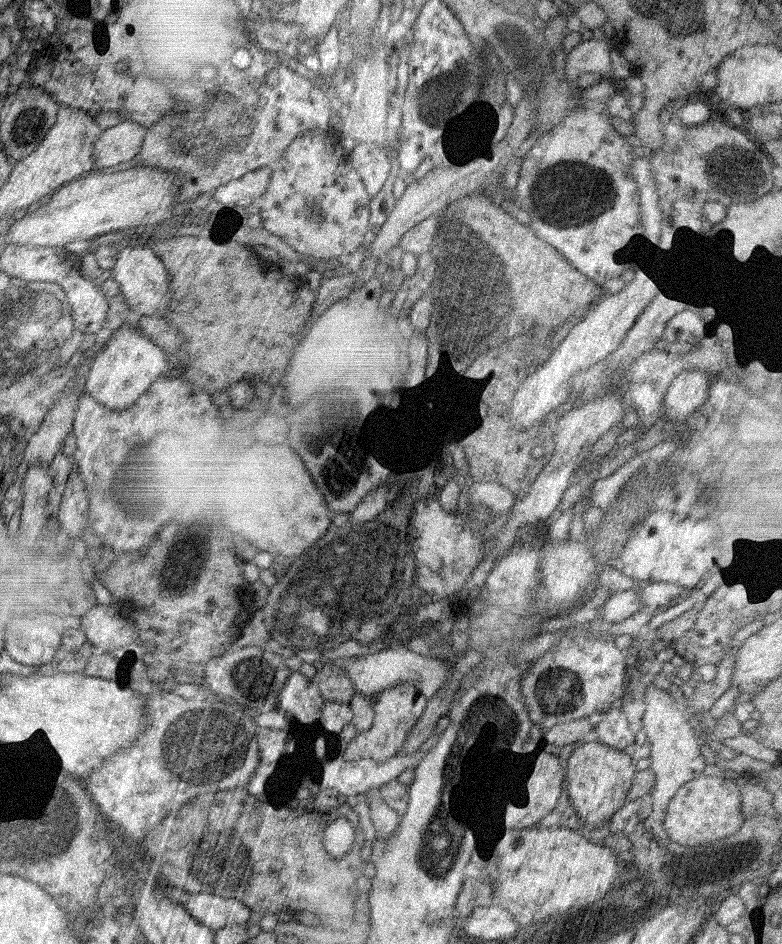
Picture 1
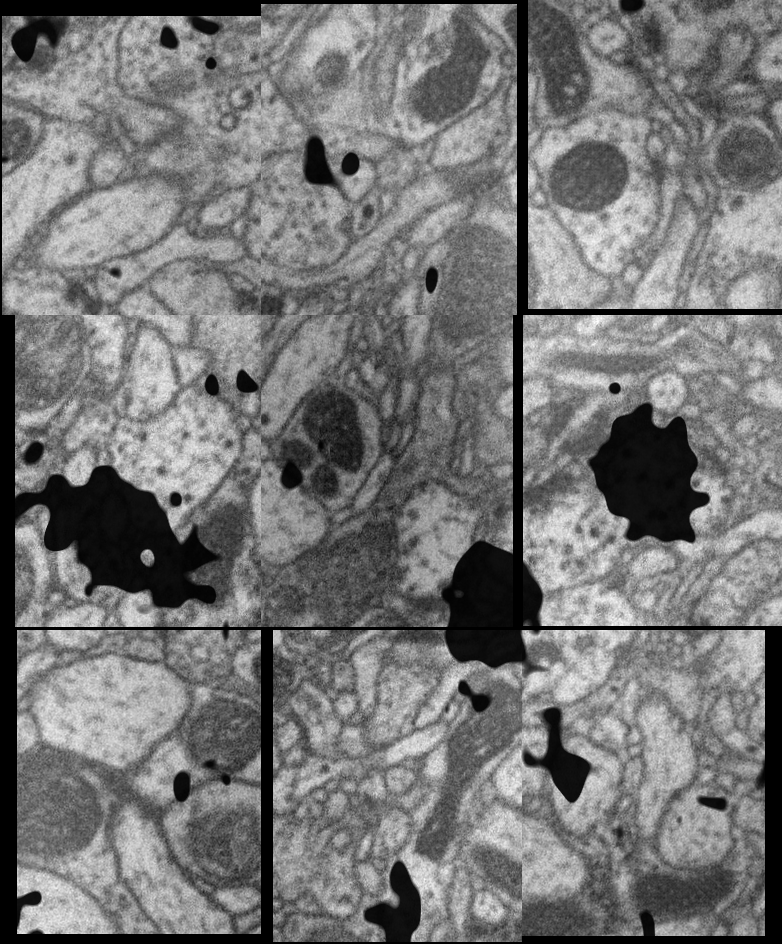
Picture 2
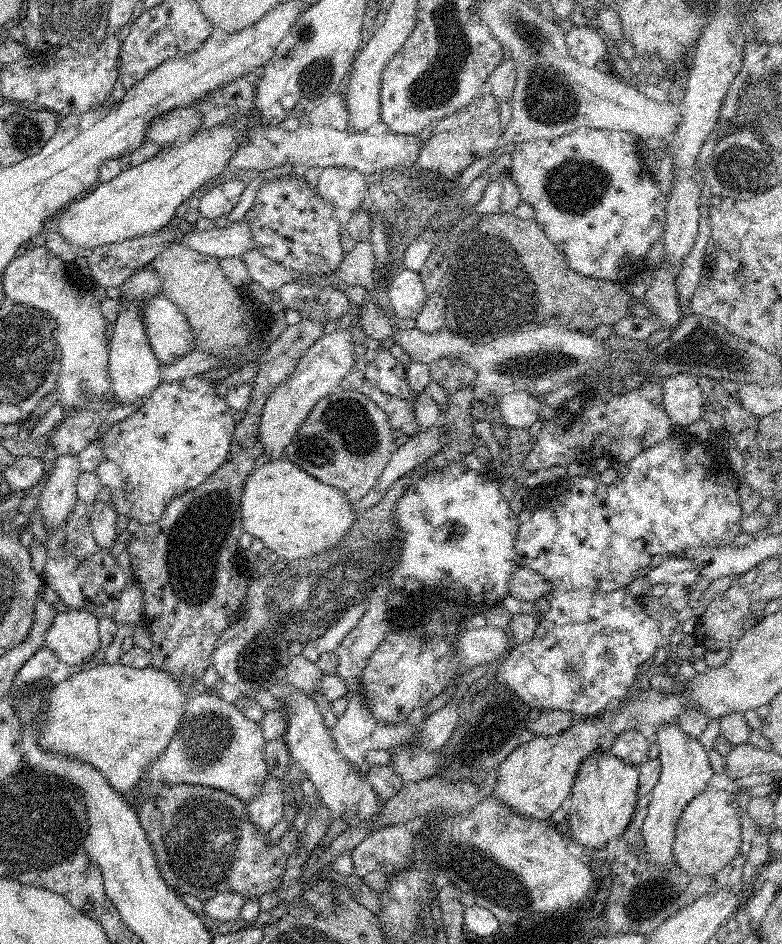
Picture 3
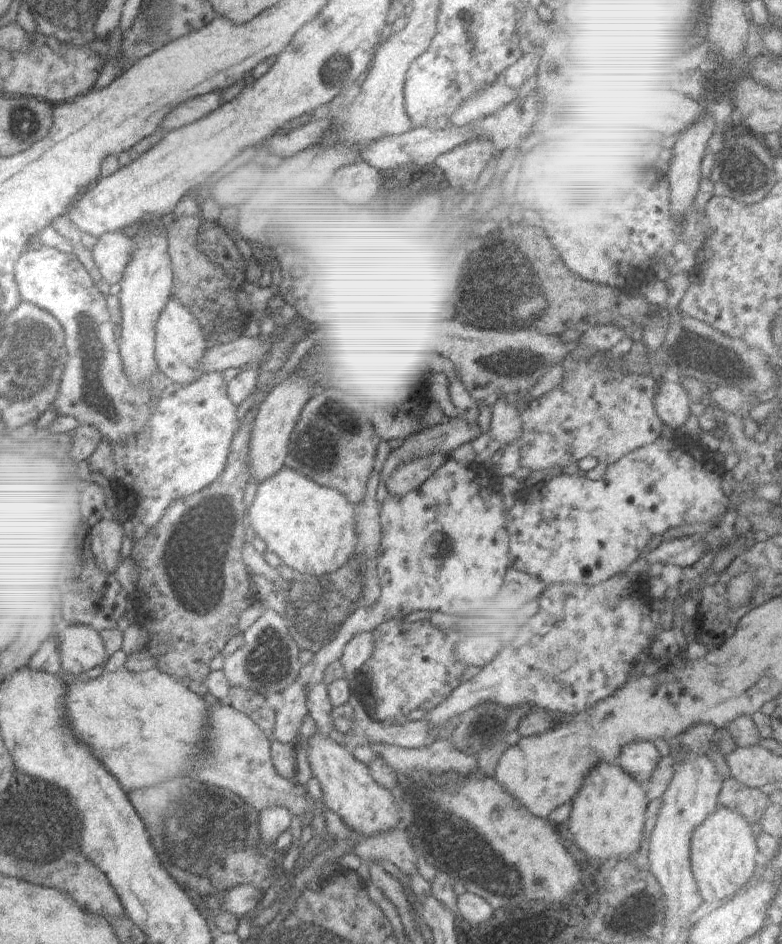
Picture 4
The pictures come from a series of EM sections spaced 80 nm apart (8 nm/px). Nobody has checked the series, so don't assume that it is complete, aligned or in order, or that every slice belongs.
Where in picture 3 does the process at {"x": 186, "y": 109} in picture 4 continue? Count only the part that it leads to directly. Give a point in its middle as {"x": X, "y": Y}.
{"x": 170, "y": 127}

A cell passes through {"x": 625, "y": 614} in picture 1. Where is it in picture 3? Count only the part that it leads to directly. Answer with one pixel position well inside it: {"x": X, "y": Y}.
{"x": 674, "y": 571}

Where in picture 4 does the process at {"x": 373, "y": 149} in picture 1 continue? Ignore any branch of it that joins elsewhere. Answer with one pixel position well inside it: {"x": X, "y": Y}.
{"x": 354, "y": 186}

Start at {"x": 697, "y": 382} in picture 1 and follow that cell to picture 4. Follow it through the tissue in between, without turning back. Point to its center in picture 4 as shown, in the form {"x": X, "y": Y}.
{"x": 672, "y": 404}

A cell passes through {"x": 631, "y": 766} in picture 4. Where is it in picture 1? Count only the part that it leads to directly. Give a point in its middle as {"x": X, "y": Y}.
{"x": 613, "y": 731}

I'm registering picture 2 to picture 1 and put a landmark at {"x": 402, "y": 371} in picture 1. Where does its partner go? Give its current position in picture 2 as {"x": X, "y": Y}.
{"x": 396, "y": 366}

